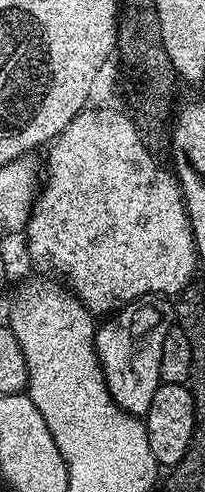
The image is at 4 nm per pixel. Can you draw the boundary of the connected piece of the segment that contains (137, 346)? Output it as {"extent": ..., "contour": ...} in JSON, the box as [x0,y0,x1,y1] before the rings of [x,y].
{"extent":[95,295,175,416],"contour":[[[142,295],[124,304],[103,322],[96,328],[95,351],[110,395],[131,415],[146,416],[153,395],[162,382],[161,354],[165,337],[175,323],[174,304],[166,296]]]}

